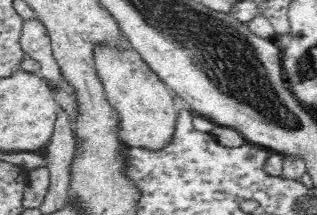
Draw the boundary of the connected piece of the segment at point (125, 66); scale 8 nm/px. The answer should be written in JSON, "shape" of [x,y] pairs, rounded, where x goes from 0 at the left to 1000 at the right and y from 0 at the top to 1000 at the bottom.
{"shape":[[[306,214],[300,233],[300,316],[328,433],[350,493],[372,512],[382,544],[375,619],[382,647],[407,684],[451,698],[514,698],[533,679],[552,623],[558,512],[546,479],[546,442],[495,340],[470,316],[470,293],[451,279],[426,228],[353,223],[353,214]]]}

